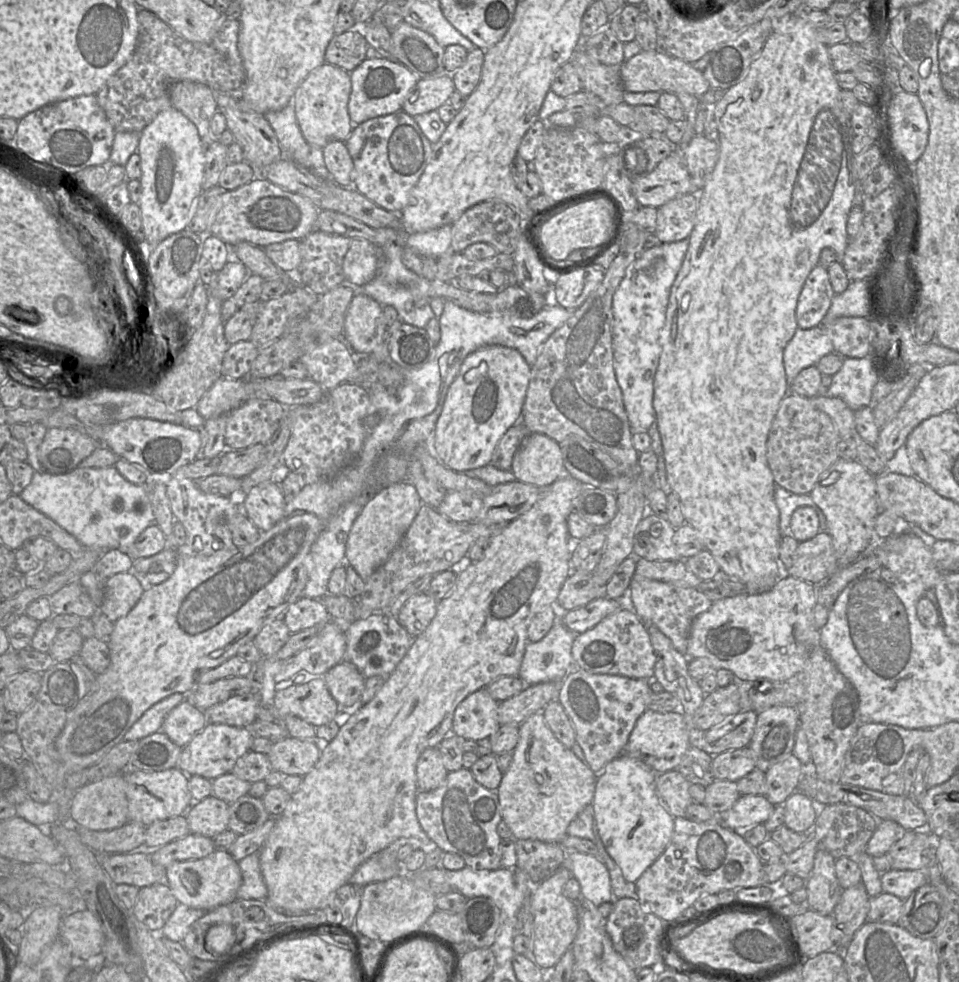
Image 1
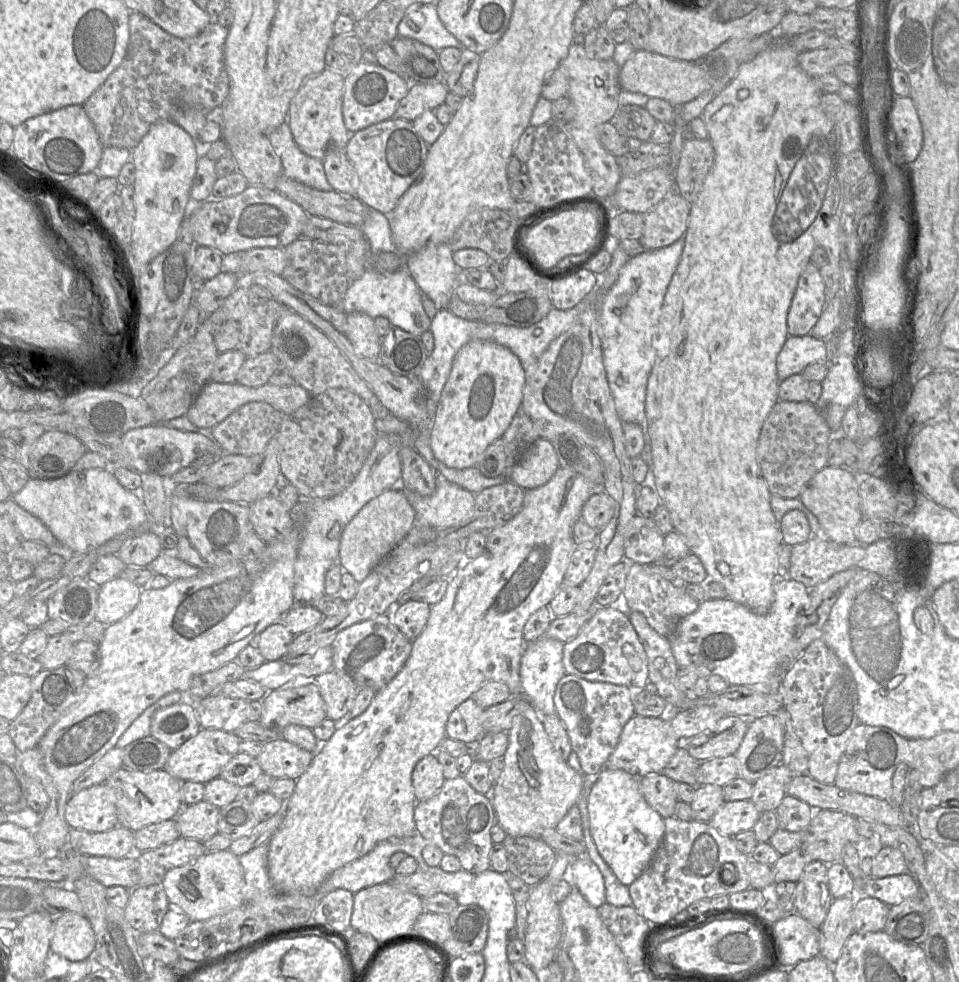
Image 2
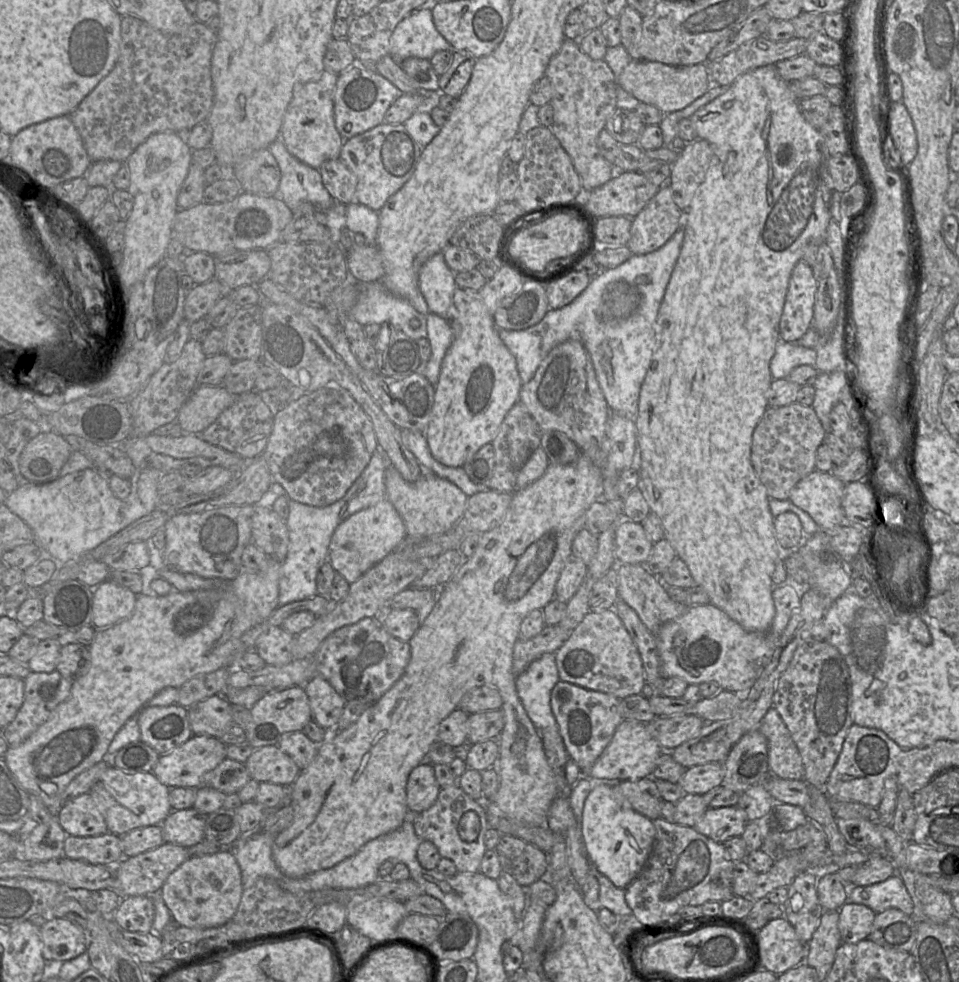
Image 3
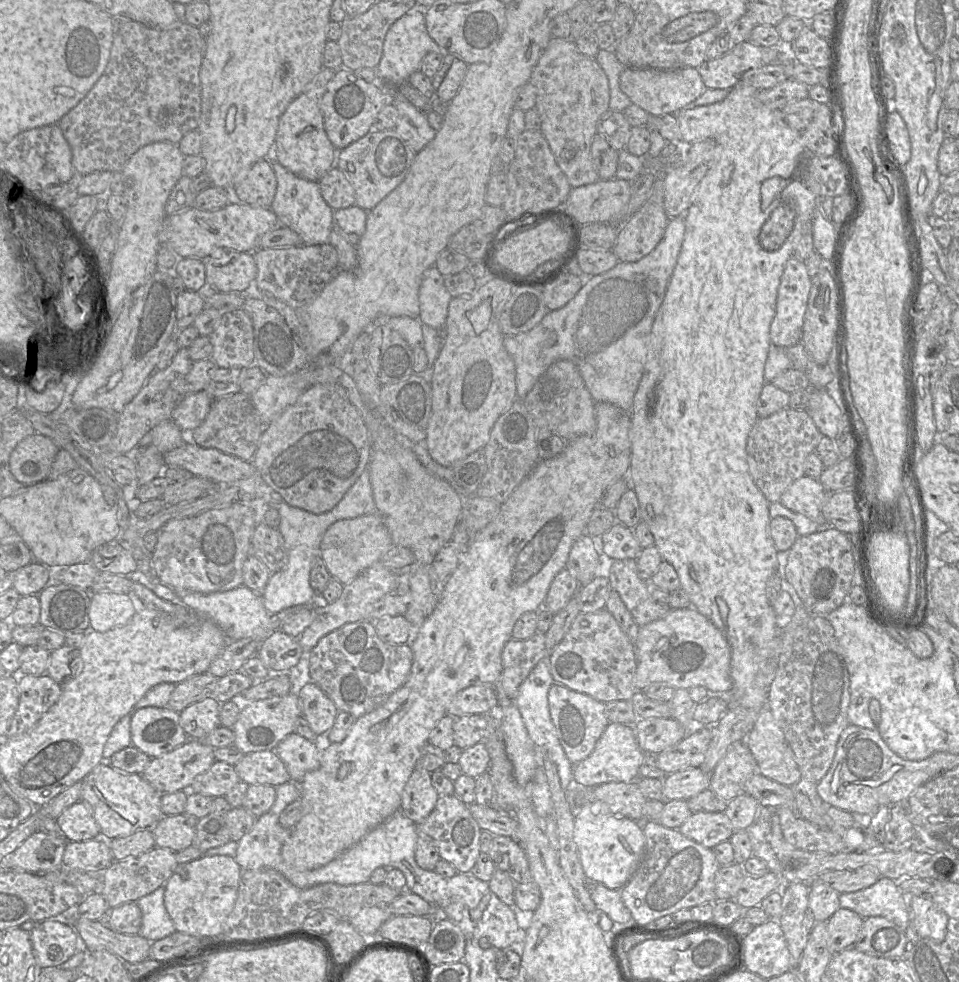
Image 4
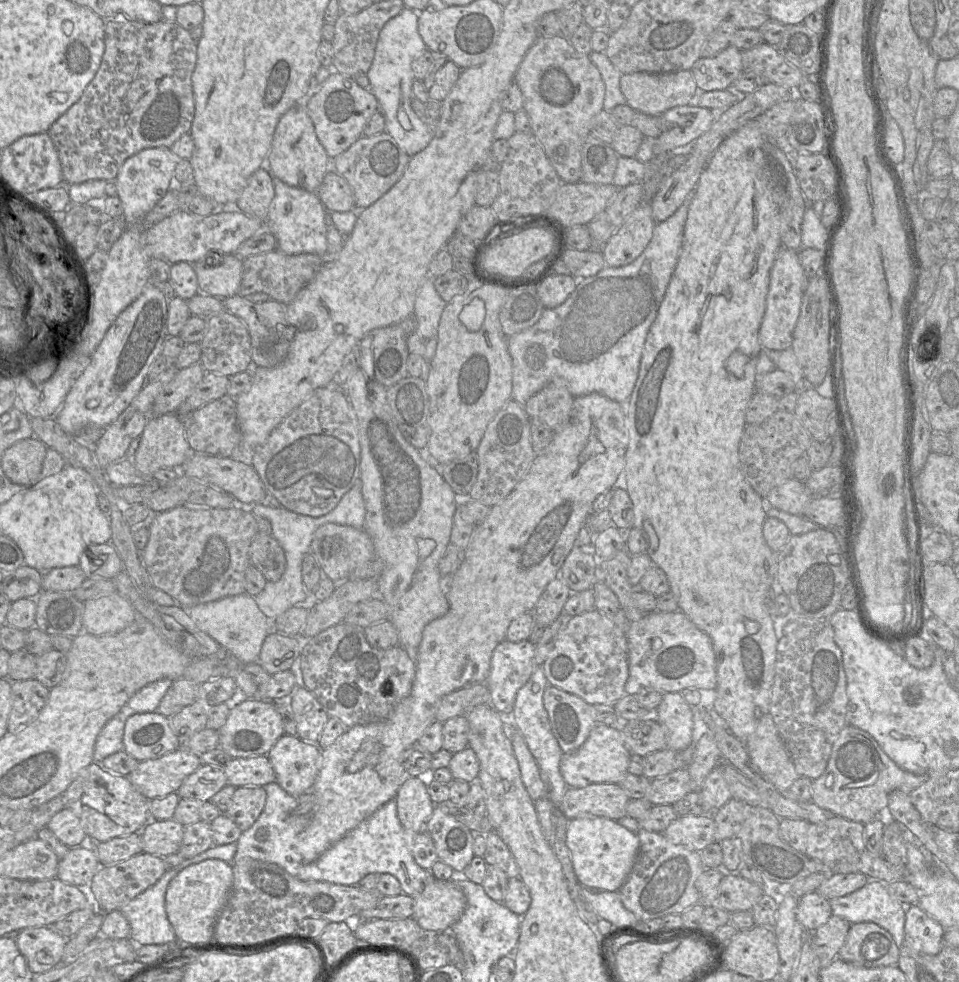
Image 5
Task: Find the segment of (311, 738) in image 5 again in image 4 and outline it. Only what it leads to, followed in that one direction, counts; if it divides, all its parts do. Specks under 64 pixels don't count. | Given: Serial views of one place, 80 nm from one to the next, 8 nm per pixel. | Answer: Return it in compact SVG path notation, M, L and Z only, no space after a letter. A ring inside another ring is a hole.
M313 682L297 685L294 689L299 698L303 718L312 731L325 738L332 728L338 709L333 701Z

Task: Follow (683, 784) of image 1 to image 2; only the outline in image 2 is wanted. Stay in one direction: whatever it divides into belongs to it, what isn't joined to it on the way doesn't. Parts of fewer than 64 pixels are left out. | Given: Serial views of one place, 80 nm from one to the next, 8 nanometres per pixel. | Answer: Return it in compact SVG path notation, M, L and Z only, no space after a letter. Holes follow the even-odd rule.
M663 774L639 778L639 787L644 799L663 819L674 815L678 802L674 784L675 781Z

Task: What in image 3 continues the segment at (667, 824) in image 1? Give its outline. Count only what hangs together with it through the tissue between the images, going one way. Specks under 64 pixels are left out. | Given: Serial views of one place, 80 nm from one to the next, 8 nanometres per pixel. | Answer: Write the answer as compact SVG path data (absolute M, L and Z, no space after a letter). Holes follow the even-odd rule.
M600 784L587 796L582 814L582 835L591 864L616 887L625 889L643 869L652 850L656 830L651 819L626 805L619 792L615 794L613 784Z

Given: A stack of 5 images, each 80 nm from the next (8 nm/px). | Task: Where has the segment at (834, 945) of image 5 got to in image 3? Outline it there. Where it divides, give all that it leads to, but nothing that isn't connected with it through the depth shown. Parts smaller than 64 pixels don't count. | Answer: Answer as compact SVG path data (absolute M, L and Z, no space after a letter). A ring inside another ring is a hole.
M846 902L839 909L838 928L842 943L857 943L866 939L876 914L866 905Z

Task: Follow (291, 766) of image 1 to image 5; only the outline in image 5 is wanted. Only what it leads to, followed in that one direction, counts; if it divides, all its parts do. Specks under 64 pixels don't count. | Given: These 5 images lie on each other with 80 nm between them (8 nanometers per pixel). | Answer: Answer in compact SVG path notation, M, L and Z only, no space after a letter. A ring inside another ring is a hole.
M267 755L250 758L233 758L224 766L228 785L263 787L276 781L274 769Z

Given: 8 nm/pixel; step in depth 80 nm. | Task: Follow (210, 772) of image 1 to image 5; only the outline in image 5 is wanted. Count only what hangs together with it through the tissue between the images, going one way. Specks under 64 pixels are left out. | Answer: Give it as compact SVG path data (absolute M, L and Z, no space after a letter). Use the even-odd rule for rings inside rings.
M177 748L160 758L139 762L127 777L140 793L153 800L177 792L183 781L201 765L200 756Z

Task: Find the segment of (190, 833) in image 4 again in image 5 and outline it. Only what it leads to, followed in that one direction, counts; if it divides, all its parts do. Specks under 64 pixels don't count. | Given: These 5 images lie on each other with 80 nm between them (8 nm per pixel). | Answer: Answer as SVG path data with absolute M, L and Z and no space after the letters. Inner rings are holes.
M175 819L149 821L140 831L143 852L161 858L178 853L184 826Z

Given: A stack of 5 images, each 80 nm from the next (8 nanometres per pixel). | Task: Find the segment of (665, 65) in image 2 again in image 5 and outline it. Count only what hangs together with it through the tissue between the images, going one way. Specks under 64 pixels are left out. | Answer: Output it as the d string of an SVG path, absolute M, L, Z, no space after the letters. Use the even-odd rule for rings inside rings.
M690 70L666 73L636 72L622 74L620 89L627 105L636 111L652 116L661 116L665 111L673 107L688 105L698 94L698 87Z

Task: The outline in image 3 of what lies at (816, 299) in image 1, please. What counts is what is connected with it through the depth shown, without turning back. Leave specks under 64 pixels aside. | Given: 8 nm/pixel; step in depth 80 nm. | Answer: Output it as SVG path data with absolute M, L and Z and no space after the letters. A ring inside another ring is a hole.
M798 261L789 279L779 322L780 341L796 342L812 327L816 292L812 267Z

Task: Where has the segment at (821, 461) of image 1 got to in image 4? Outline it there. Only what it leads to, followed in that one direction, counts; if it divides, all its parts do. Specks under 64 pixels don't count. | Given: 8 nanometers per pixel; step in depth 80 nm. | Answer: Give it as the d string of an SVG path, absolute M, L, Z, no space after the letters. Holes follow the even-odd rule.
M784 408L757 420L747 438L747 462L754 483L769 502L779 502L784 491L805 475L805 461L822 437L806 410Z

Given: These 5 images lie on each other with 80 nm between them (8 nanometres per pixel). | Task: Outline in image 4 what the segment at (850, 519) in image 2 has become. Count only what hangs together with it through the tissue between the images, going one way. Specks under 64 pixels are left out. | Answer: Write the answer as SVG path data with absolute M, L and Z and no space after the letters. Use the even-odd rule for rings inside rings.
M803 476L784 491L779 502L817 524L825 524L822 508L828 496L829 492L824 489L819 479Z

